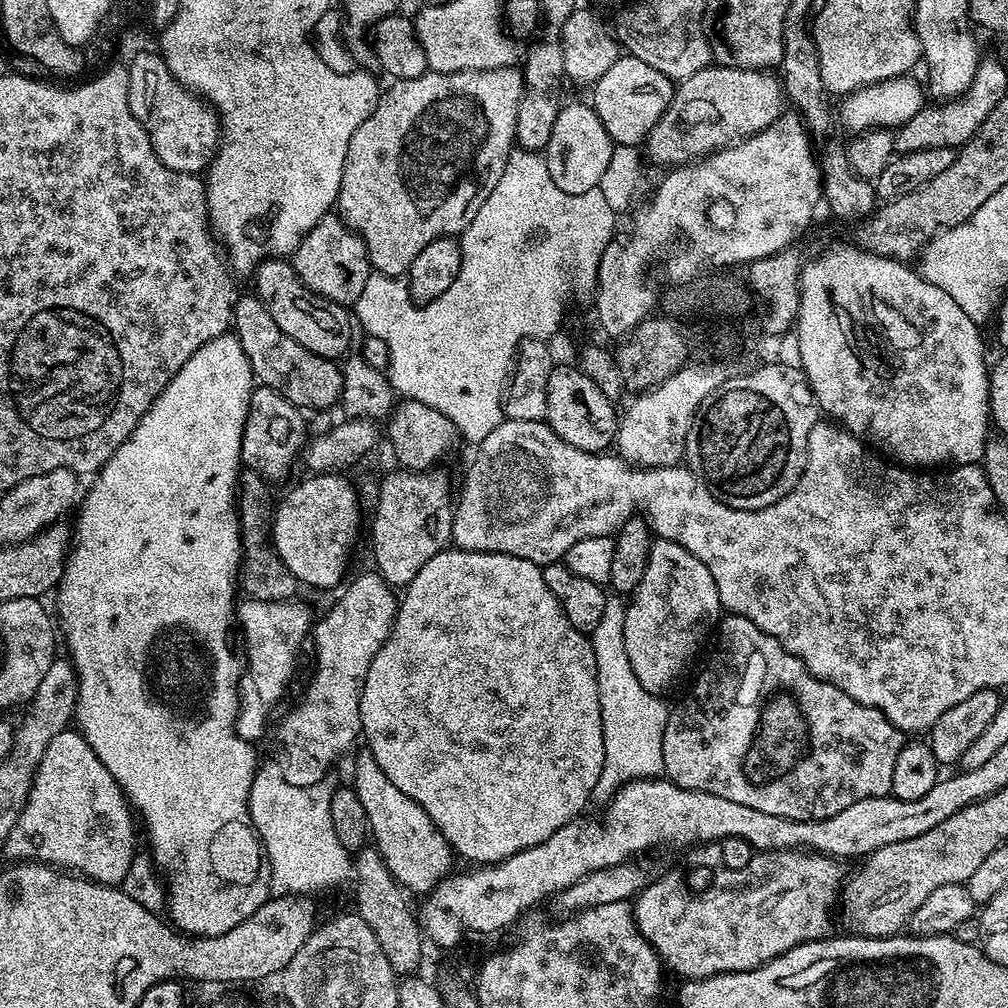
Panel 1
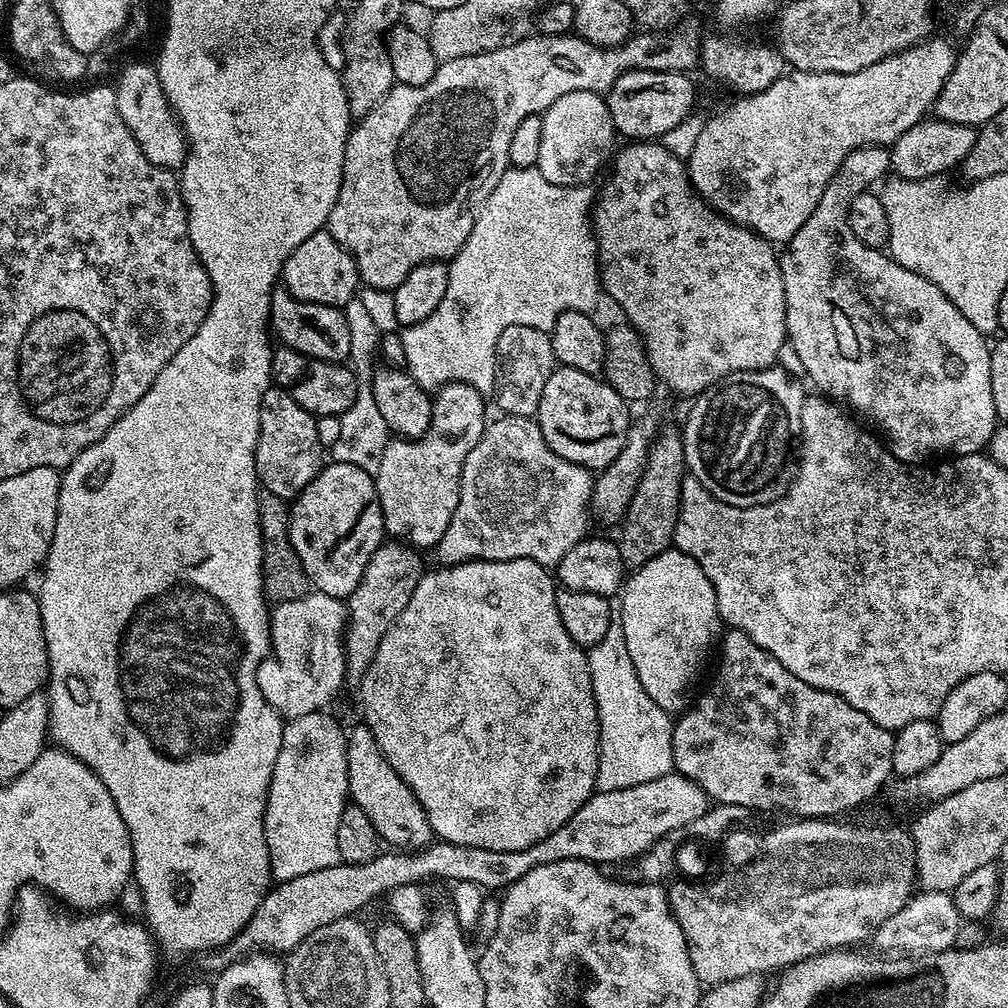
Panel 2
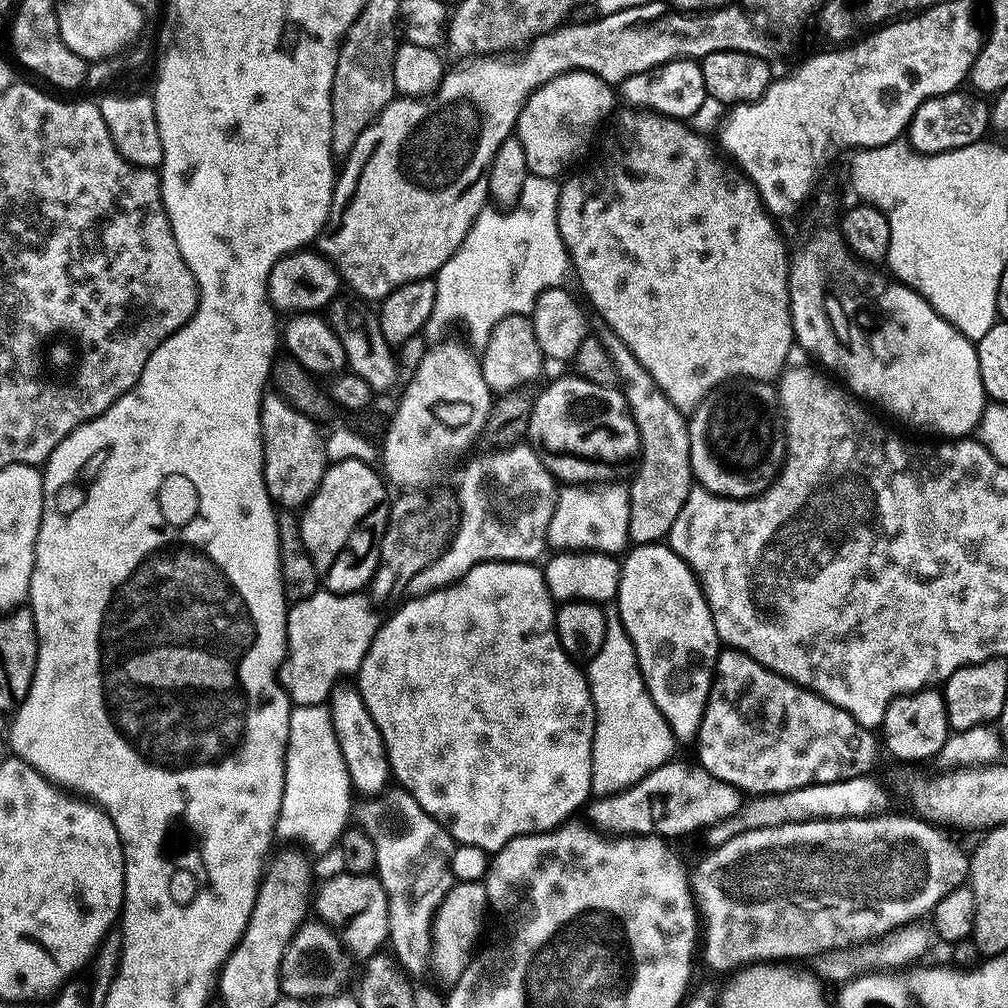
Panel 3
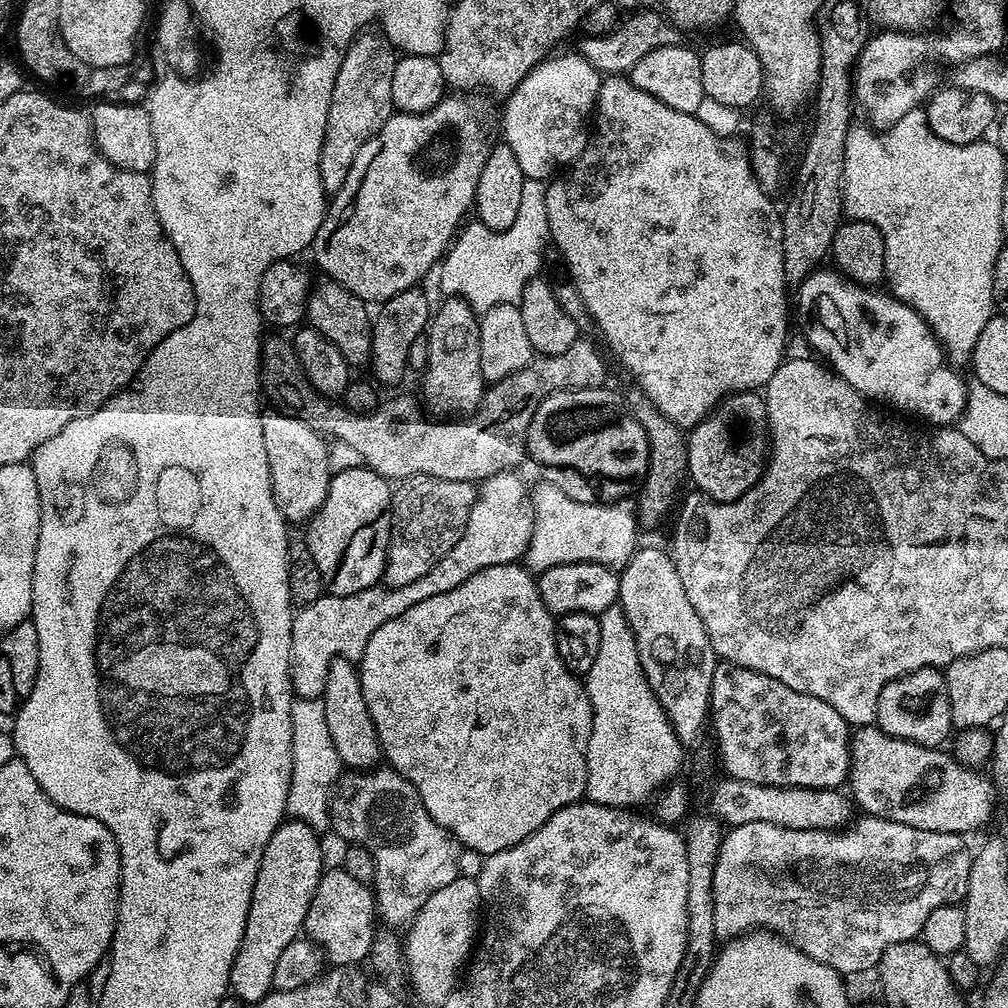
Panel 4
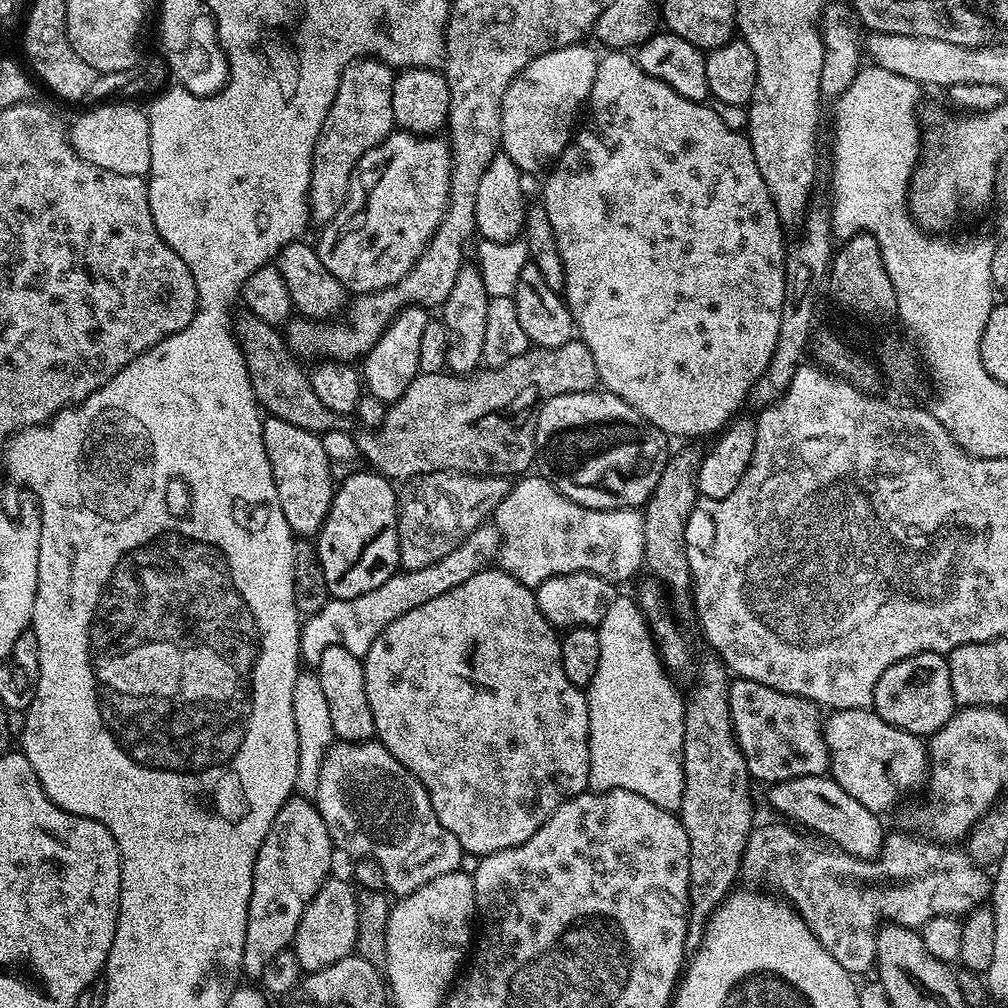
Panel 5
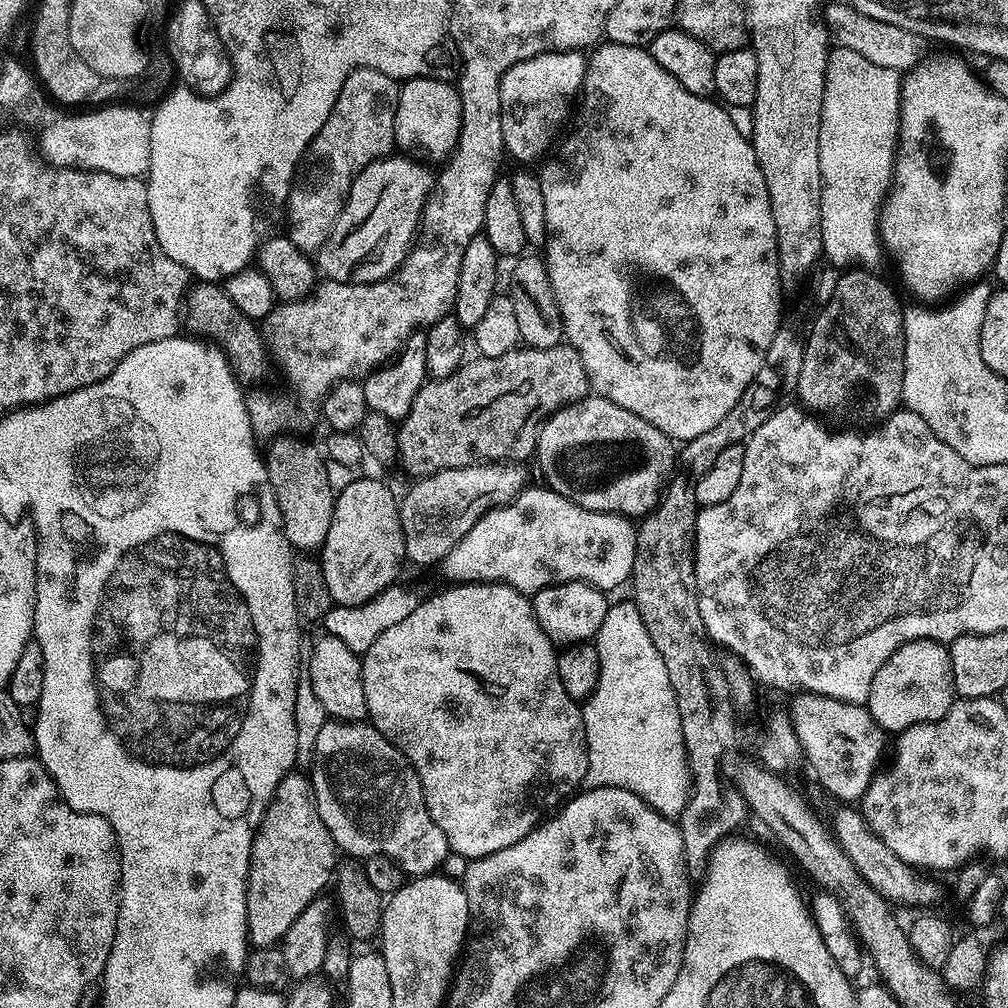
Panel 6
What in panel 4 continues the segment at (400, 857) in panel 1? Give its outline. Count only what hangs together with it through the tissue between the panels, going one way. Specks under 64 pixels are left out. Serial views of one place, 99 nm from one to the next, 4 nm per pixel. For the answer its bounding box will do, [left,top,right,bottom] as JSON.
[322,660,382,770]

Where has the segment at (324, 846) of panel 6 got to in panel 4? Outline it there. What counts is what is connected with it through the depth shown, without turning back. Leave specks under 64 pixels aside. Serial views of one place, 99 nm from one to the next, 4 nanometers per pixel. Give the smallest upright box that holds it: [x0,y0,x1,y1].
[230,818,326,1006]

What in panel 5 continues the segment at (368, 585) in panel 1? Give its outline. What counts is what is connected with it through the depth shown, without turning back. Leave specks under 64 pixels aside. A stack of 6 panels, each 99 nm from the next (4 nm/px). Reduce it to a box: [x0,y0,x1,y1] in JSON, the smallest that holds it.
[396,472,509,572]

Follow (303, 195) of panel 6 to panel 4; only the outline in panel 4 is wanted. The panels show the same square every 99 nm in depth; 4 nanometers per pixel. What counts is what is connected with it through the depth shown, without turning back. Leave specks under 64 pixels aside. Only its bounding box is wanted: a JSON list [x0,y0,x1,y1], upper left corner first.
[318,30,398,194]

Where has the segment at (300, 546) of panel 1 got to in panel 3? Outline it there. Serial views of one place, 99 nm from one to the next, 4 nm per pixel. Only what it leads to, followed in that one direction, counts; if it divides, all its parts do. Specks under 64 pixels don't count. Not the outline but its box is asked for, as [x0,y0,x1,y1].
[299,460,389,592]

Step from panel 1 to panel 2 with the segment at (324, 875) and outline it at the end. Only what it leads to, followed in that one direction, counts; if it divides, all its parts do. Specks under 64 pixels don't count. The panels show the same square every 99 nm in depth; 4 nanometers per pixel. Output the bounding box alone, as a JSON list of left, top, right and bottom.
[264,713,350,882]

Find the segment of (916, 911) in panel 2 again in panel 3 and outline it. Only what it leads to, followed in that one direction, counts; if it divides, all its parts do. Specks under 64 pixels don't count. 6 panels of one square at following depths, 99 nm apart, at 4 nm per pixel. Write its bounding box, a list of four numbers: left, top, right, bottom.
[814,922,934,986]

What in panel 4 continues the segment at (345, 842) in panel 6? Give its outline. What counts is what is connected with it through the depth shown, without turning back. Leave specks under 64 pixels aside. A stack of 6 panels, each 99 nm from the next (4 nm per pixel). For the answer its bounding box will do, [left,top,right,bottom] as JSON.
[330,766,460,926]

